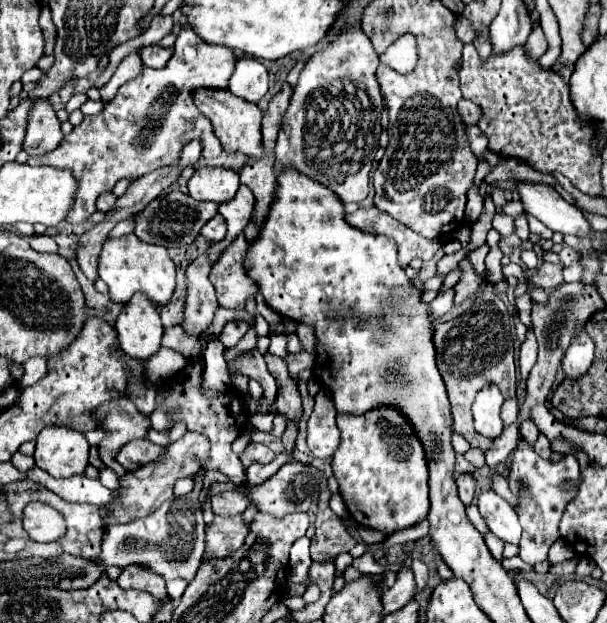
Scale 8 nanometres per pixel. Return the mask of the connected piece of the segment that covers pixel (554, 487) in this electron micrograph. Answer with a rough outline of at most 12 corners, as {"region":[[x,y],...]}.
{"region":[[518,440],[508,484],[522,524],[518,556],[544,562],[578,480],[578,460],[540,458]]}

